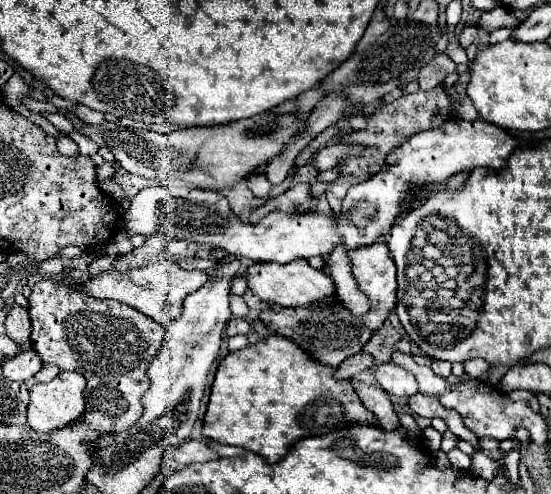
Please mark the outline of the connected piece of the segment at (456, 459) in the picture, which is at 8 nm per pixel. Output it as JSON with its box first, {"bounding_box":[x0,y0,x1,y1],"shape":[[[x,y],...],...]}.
{"bounding_box":[448,449,470,469],"shape":[[[452,449],[452,451],[448,453],[448,459],[450,459],[452,467],[456,467],[456,469],[468,469],[468,467],[470,467],[470,457],[464,455],[464,453],[458,451],[458,449]]]}

